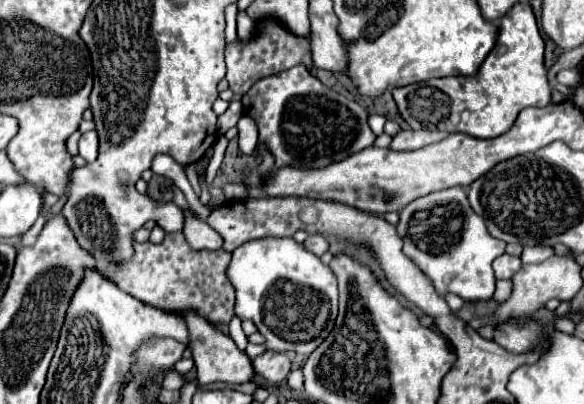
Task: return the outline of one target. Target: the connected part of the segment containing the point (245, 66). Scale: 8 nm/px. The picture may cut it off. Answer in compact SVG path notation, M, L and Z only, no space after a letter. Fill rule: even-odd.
M262 20L256 24L256 34L250 42L232 42L226 46L226 80L230 82L230 90L234 94L244 96L254 82L258 82L264 76L272 76L276 72L288 70L296 64L304 62L308 68L312 68L310 60L310 38L308 36L294 36L284 26L280 26L278 20Z

